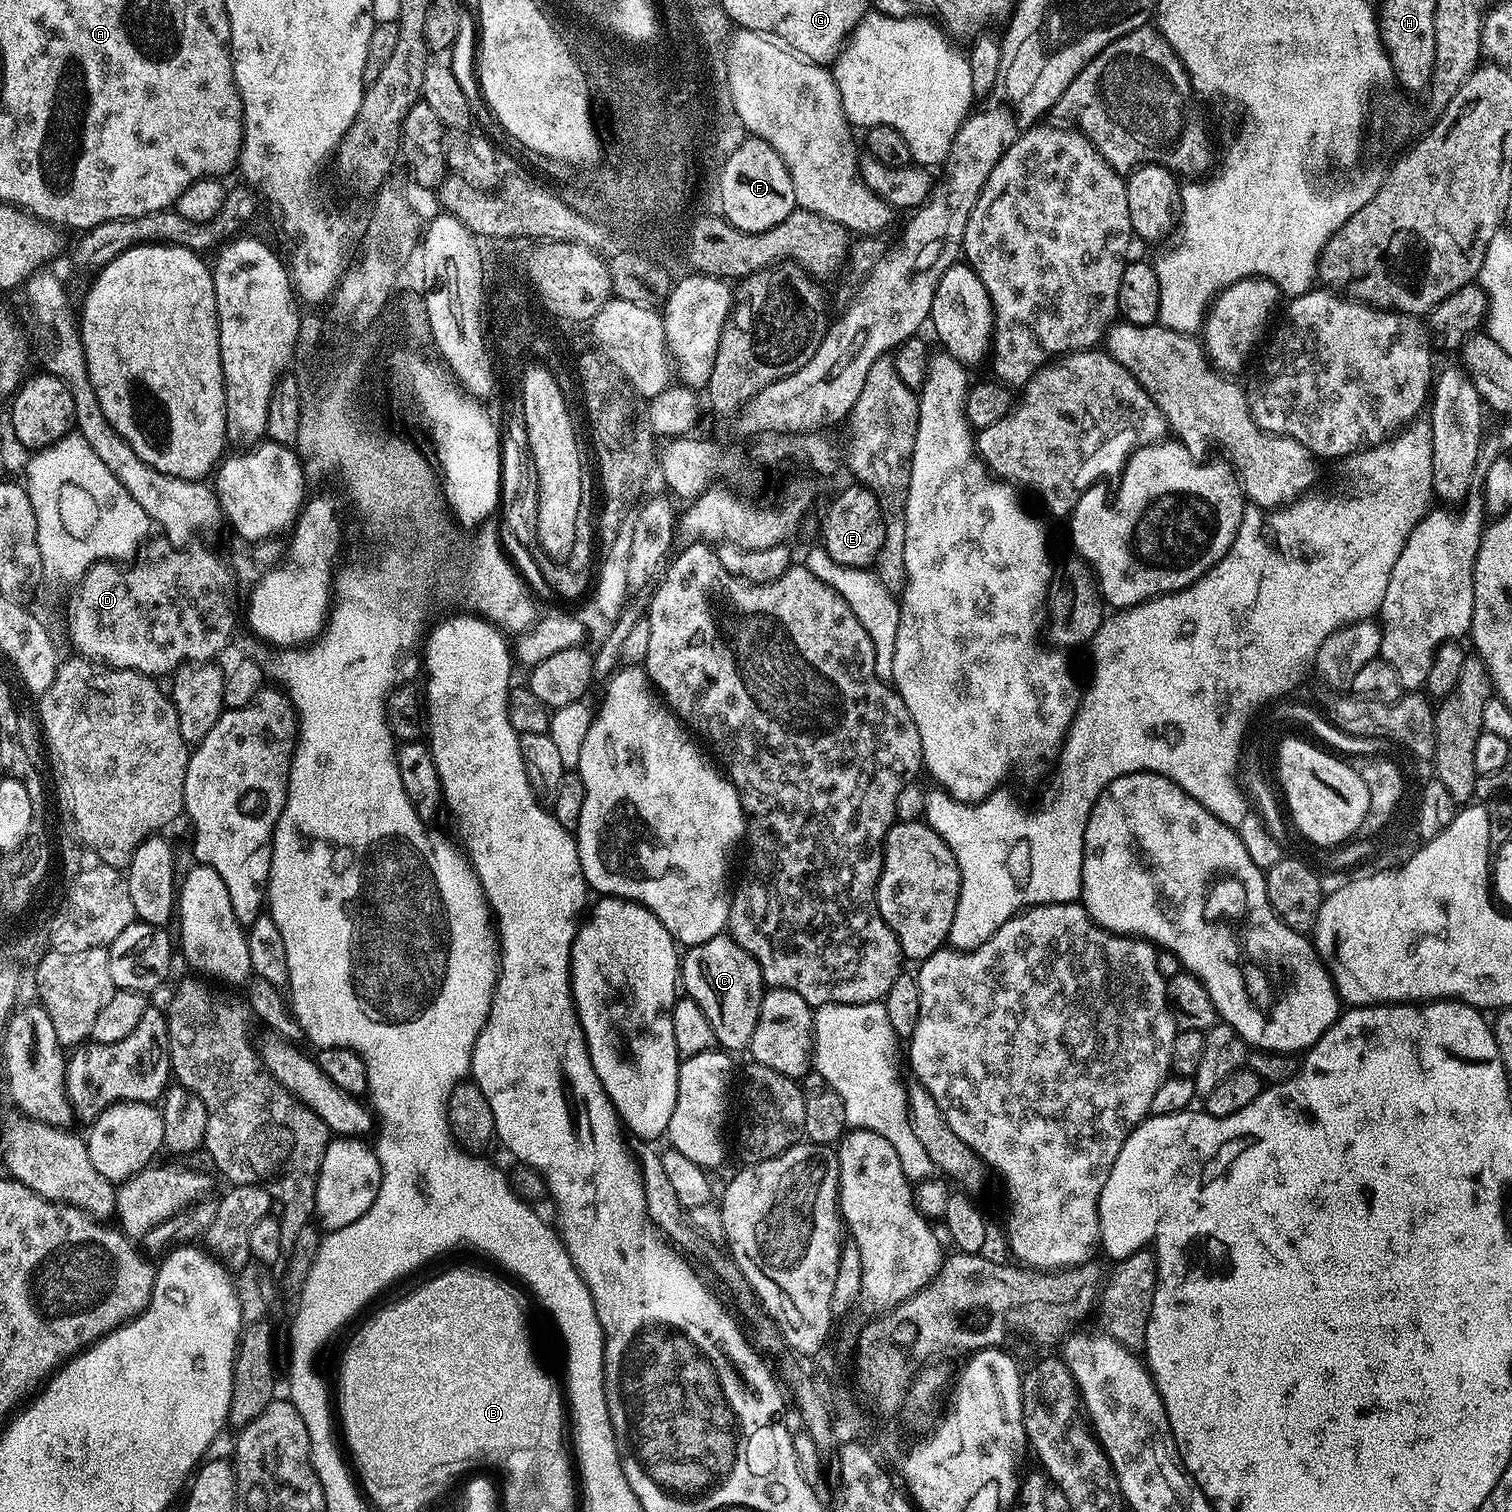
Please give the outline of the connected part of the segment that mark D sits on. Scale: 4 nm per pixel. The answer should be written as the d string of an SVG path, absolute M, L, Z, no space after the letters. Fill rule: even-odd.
M149 538L140 545L140 551L131 562L101 562L77 580L67 593L68 609L64 612L68 640L76 647L75 655L153 678L175 673L185 666L215 661L216 655L232 640L238 610L238 584L231 566L218 553L192 547L177 546L165 538Z

